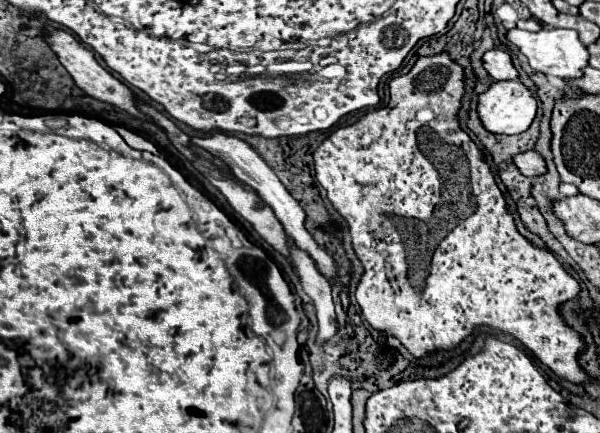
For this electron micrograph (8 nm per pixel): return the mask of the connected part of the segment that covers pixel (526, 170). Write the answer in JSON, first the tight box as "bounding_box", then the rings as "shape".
{"bounding_box":[514,150,546,178],"shape":[[[534,150],[522,152],[522,154],[514,156],[514,164],[520,168],[520,172],[524,176],[530,176],[530,178],[546,174],[546,162],[544,162],[544,158],[542,158],[542,154],[538,154]]]}

